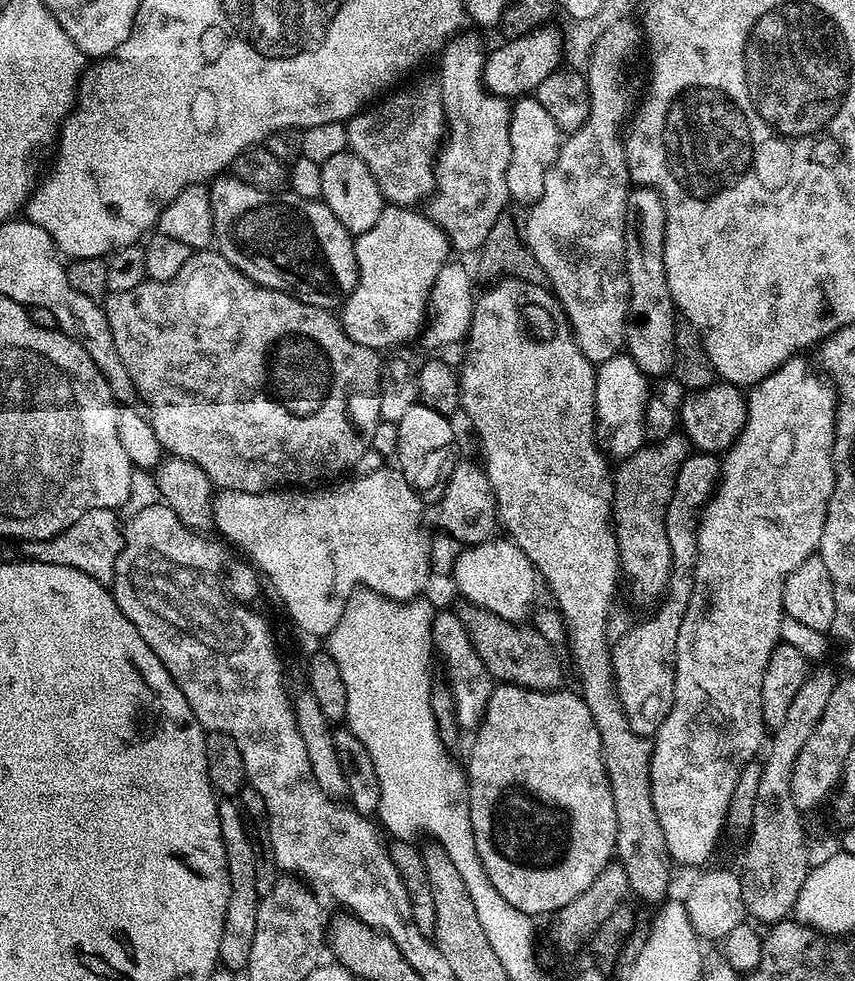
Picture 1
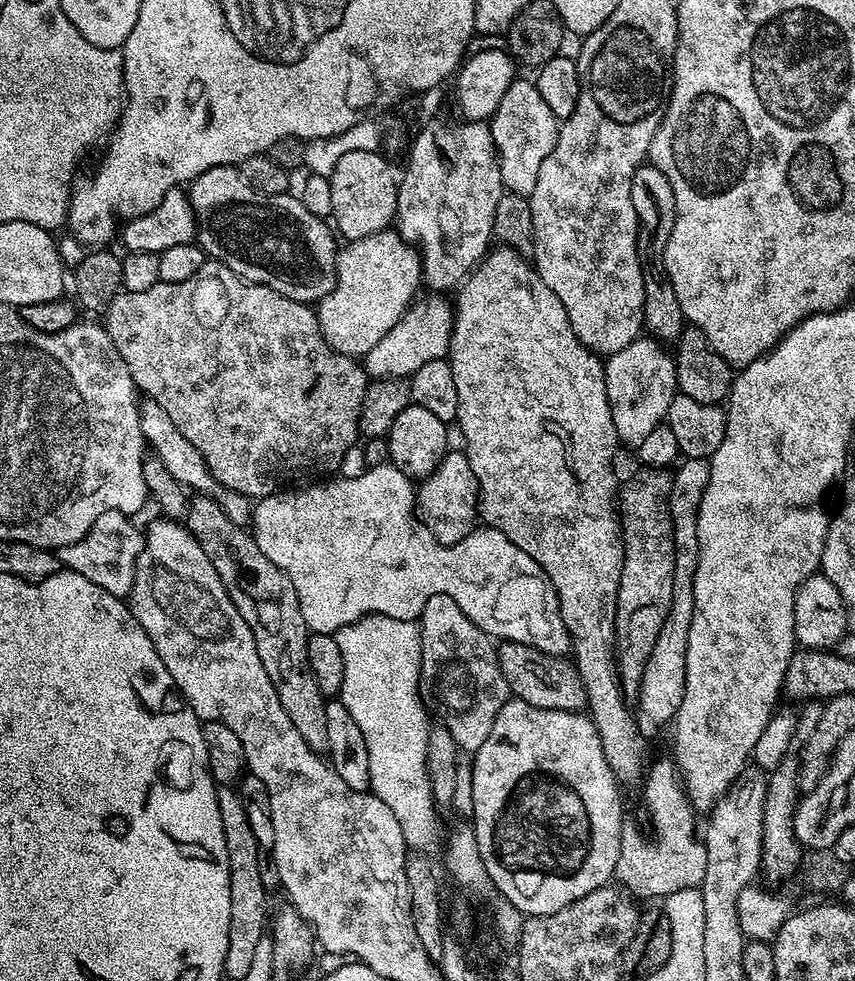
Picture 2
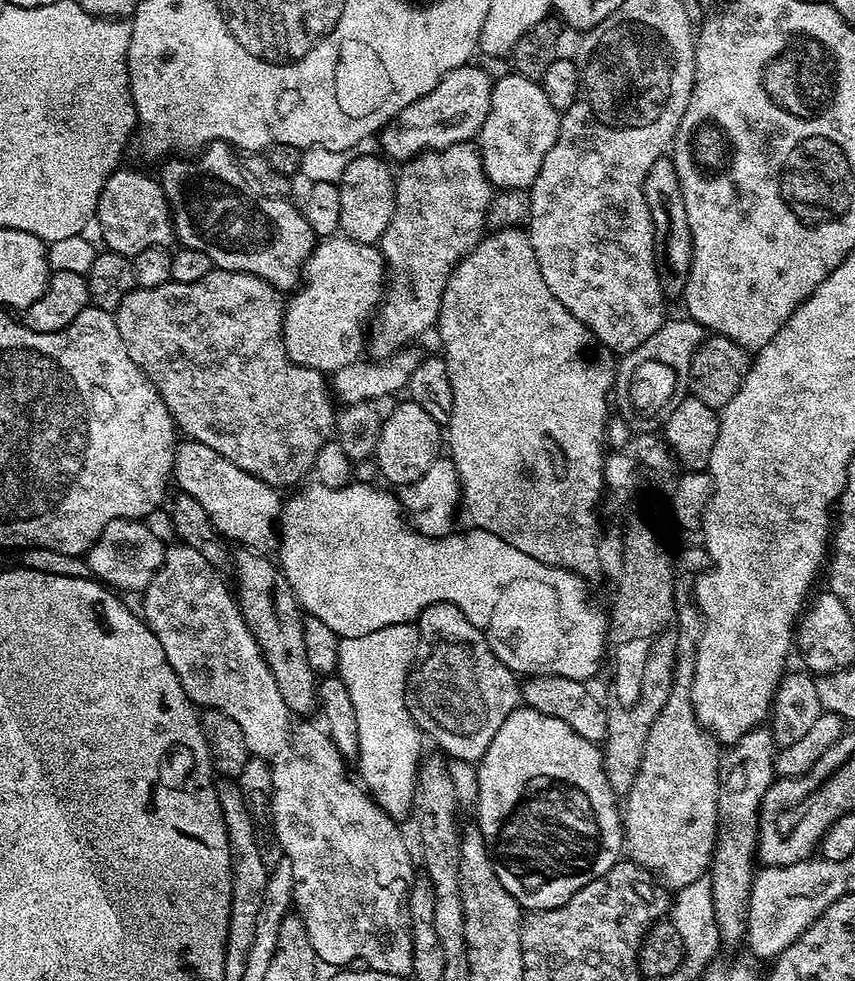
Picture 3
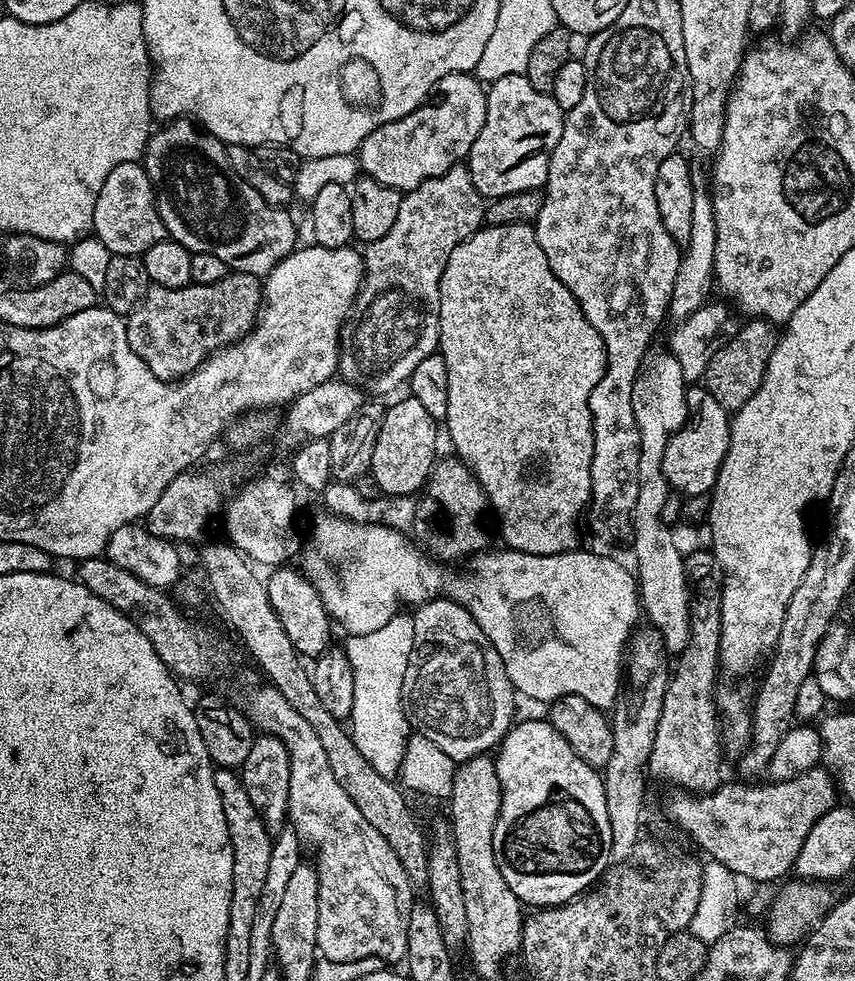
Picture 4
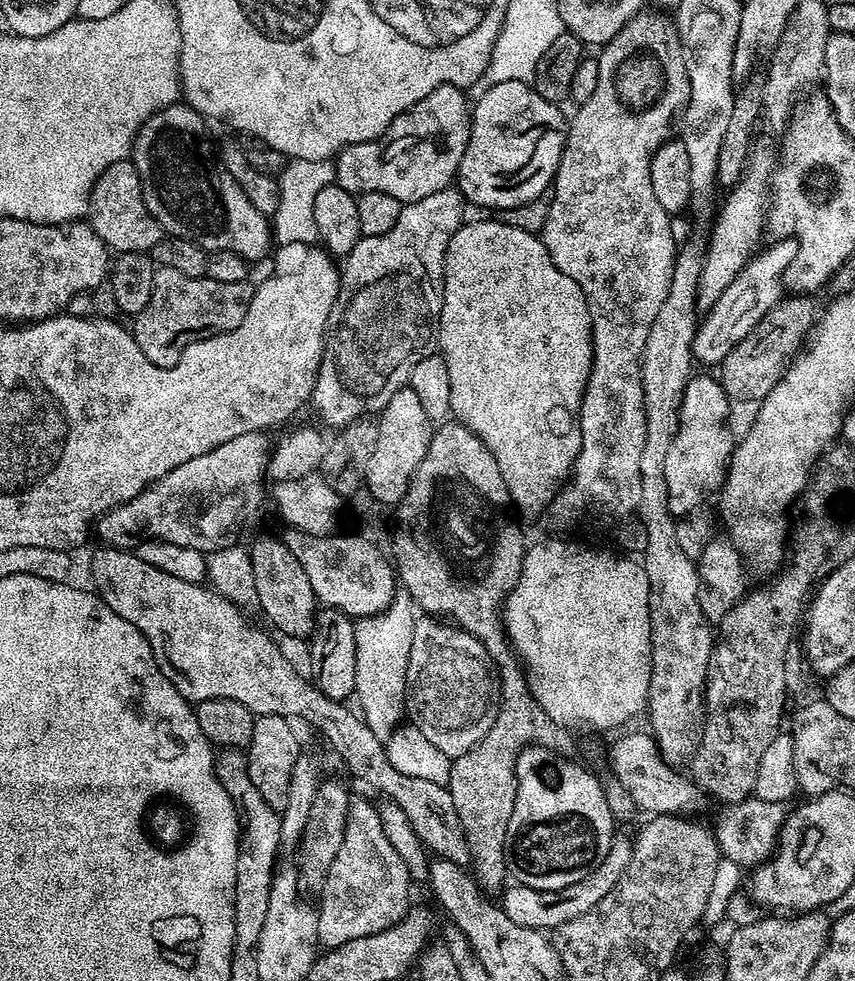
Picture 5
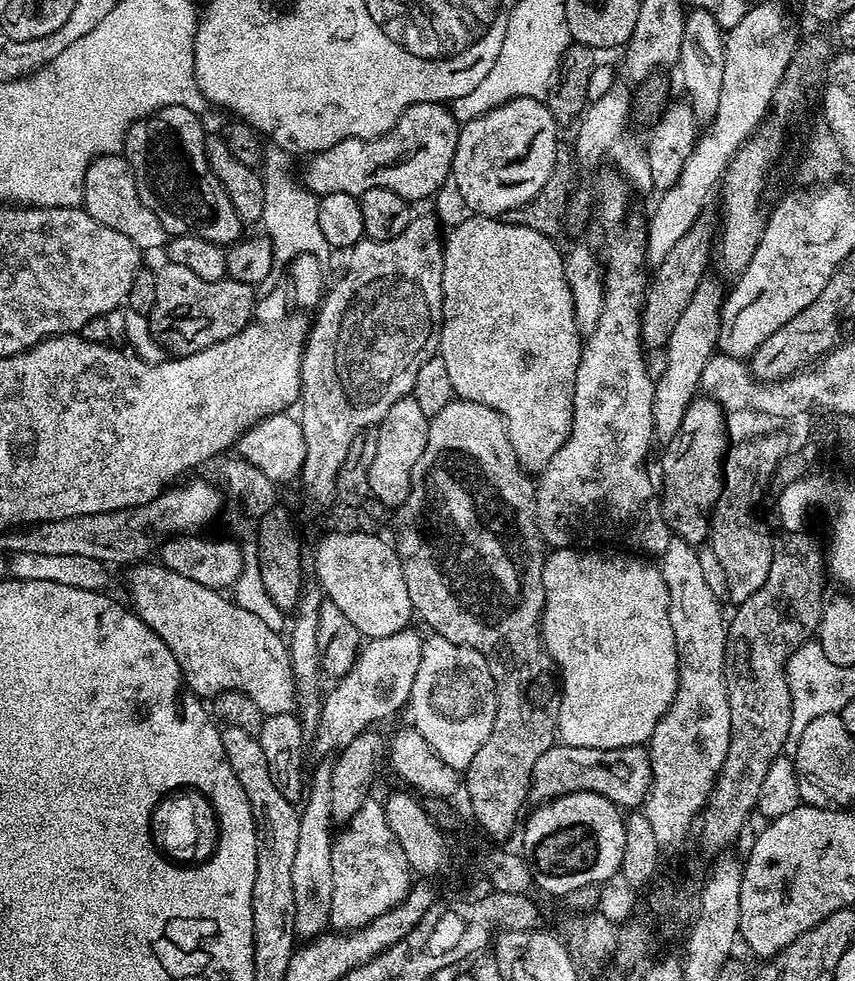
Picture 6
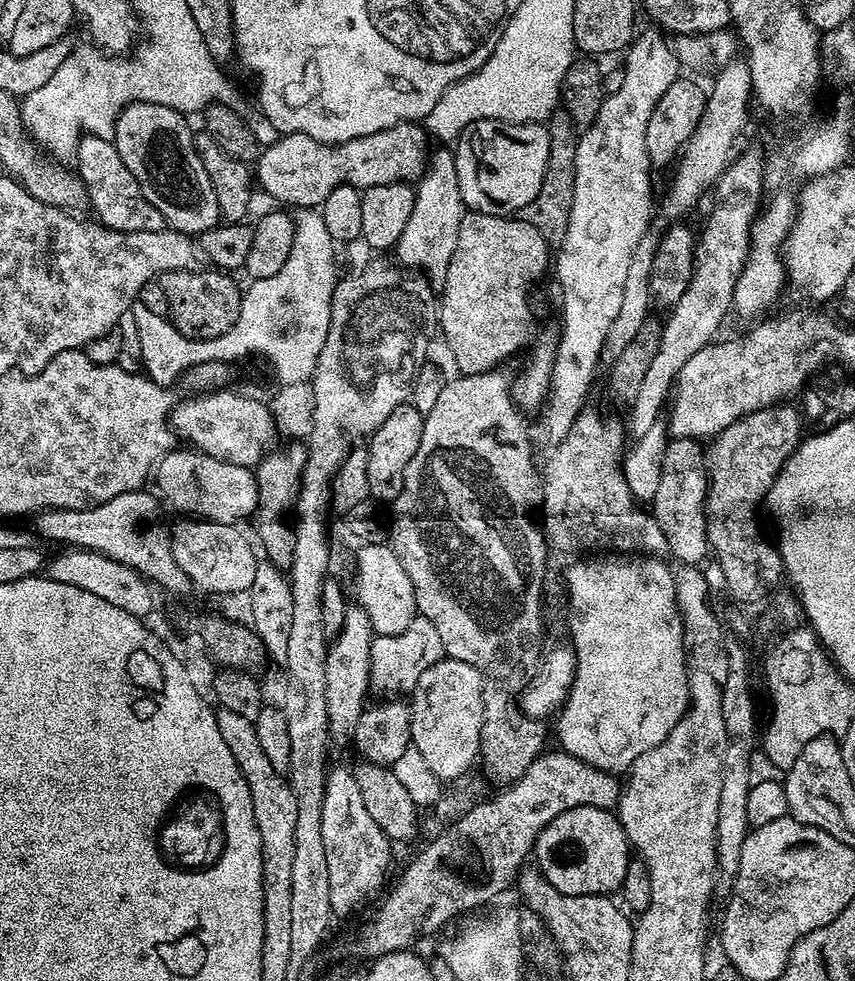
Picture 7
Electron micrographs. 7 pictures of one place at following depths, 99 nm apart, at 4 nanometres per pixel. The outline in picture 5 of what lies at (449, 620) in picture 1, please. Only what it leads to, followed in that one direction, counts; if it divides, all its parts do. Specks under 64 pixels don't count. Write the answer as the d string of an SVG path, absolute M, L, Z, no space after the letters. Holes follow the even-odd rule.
M436 618L424 619L428 620L417 619L410 646L406 716L442 754L455 758L469 752L494 726L501 702L500 678L477 636Z

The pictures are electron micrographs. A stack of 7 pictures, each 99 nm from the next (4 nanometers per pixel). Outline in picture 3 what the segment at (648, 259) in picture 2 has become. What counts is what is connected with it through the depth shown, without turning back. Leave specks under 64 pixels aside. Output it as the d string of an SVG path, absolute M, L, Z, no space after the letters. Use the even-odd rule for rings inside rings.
M667 155L660 156L646 173L644 183L646 206L650 206L652 221L656 227L656 268L660 271L660 284L665 297L683 297L688 271L692 268L692 239L686 222L686 206L682 202L682 186L678 186L678 170Z

